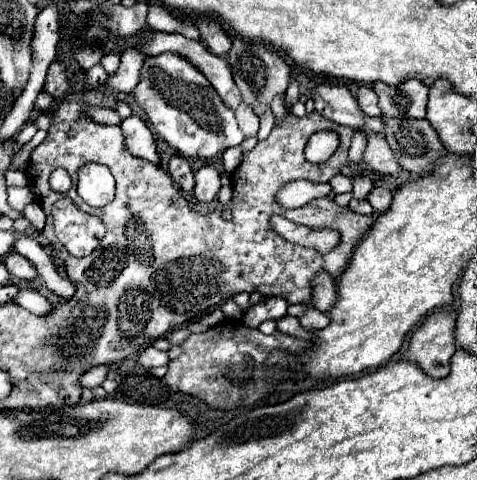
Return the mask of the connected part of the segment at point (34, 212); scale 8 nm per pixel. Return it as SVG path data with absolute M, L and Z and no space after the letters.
M31 202L25 206L23 216L37 228L37 232L43 232L43 224L45 224L45 214L41 210L41 206L37 202Z

